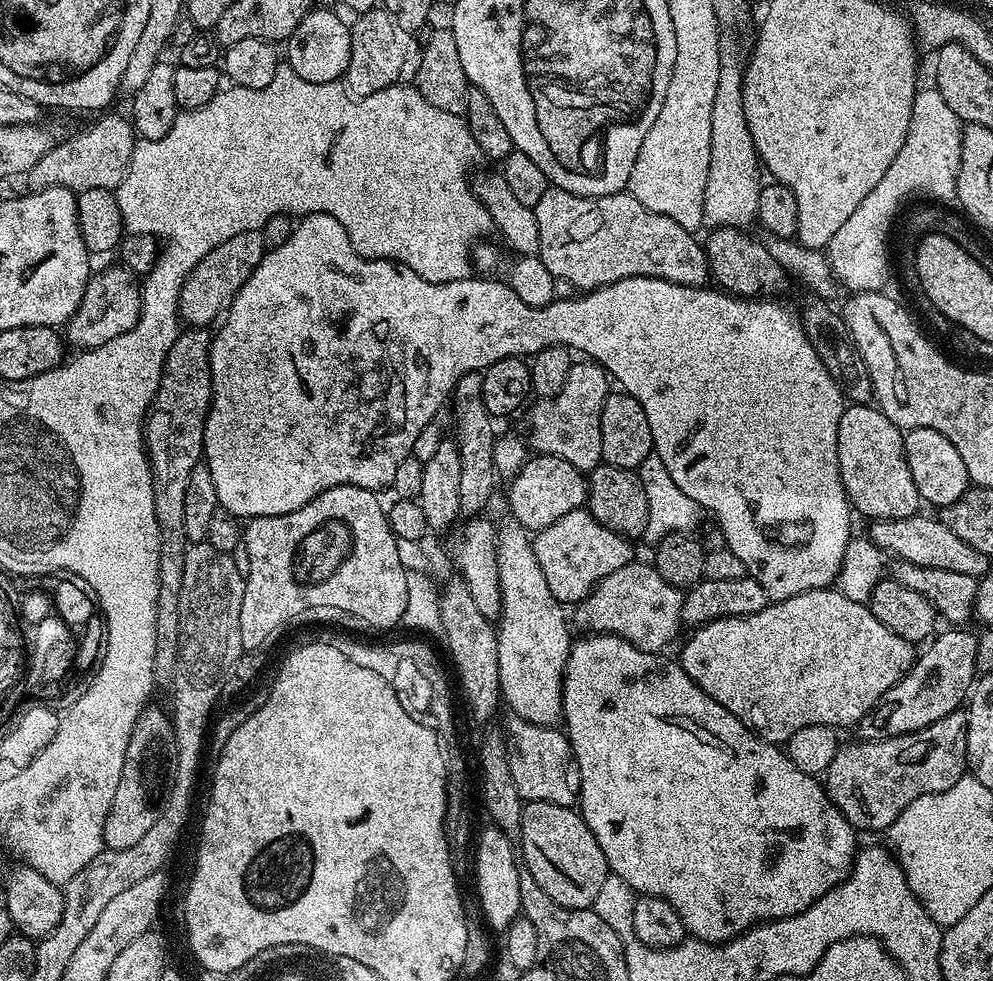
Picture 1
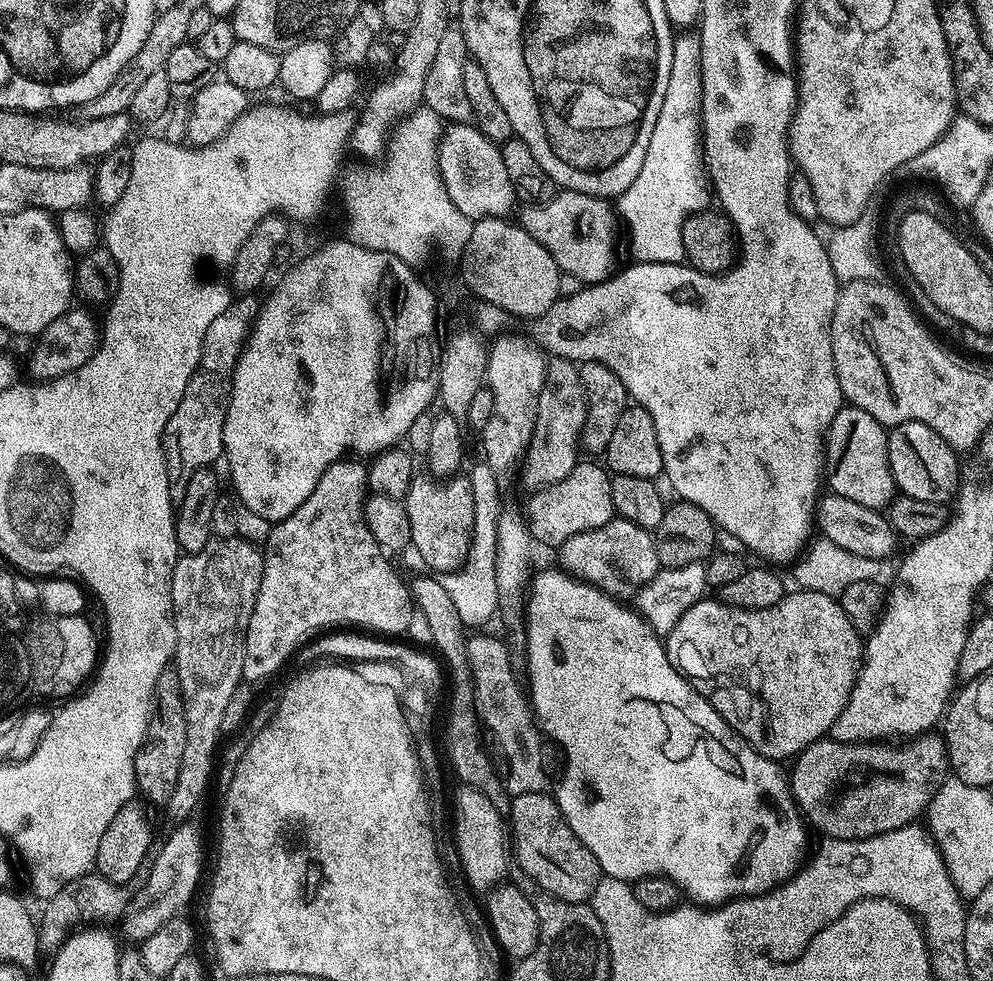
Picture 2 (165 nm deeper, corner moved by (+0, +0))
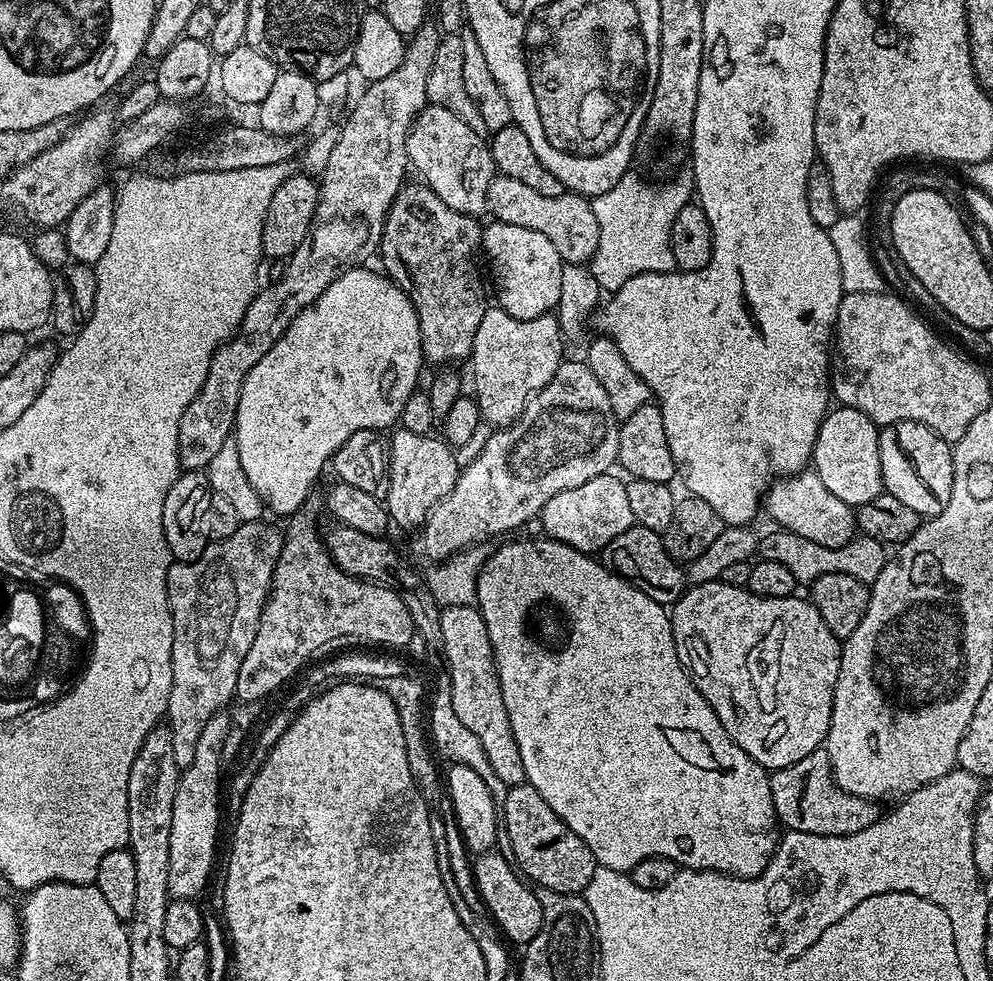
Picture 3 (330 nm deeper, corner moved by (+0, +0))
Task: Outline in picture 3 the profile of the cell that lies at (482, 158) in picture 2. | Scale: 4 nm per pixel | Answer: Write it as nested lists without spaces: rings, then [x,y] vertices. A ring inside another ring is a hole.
[[[428,104],[416,116],[416,121],[412,123],[412,129],[406,138],[406,150],[408,151],[408,163],[413,169],[420,171],[419,179],[428,185],[450,210],[458,210],[467,216],[483,217],[488,212],[488,191],[490,182],[497,176],[496,164],[492,161],[492,149],[486,143],[485,137],[481,133],[470,130],[458,114],[450,114],[437,104]]]

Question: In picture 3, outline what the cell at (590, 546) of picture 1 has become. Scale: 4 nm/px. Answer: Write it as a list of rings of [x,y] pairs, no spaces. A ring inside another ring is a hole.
[[[633,523],[626,534],[618,534],[614,542],[602,549],[602,560],[611,567],[613,572],[635,583],[642,594],[654,598],[654,602],[671,606],[684,595],[686,591],[686,572],[674,559],[664,545],[663,535],[654,530],[646,530],[641,524]]]

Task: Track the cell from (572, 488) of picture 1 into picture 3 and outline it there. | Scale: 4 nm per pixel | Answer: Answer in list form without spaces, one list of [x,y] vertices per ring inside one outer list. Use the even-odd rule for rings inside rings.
[[[612,475],[590,478],[590,482],[582,482],[582,486],[554,494],[538,517],[538,524],[544,527],[543,535],[566,546],[574,546],[579,552],[596,554],[614,542],[618,534],[626,534],[626,530],[630,530],[634,523],[630,501],[626,498],[626,483]]]

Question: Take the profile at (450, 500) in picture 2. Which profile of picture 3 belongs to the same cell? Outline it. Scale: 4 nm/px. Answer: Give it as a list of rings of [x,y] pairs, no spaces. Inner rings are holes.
[[[397,427],[392,434],[386,493],[388,518],[395,527],[397,524],[400,528],[416,530],[427,521],[432,507],[450,494],[454,482],[458,482],[462,465],[456,461],[455,451],[439,435],[423,436],[402,427]]]

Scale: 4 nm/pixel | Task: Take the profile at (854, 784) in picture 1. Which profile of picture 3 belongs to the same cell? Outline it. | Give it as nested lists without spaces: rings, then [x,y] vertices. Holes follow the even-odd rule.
[[[823,747],[806,754],[806,758],[794,762],[794,766],[775,769],[770,776],[770,794],[777,821],[789,832],[849,836],[870,827],[878,819],[877,805],[873,801],[843,792],[836,785],[830,758]]]

